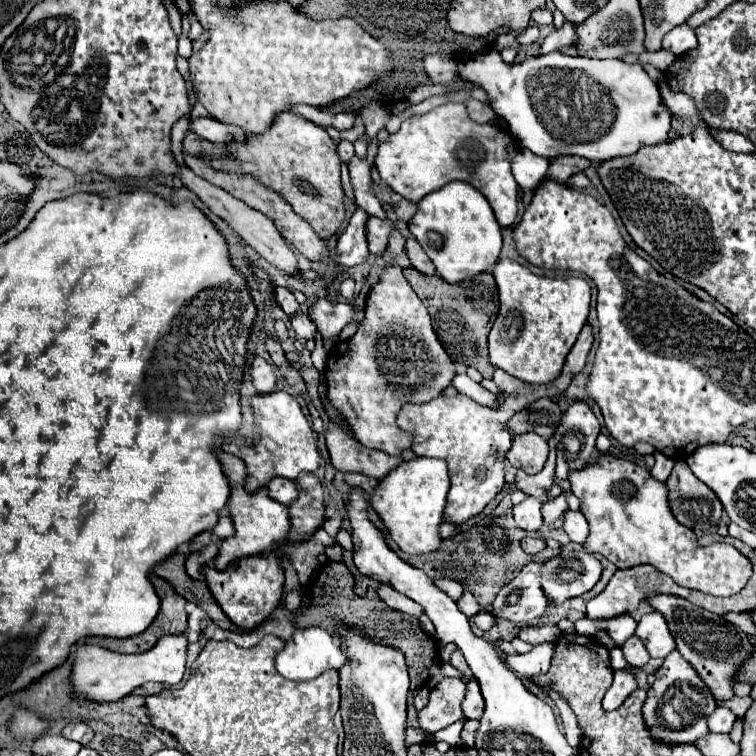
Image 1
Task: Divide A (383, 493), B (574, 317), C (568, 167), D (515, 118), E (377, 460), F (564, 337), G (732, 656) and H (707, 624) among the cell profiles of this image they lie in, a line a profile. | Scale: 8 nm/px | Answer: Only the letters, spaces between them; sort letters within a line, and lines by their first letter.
A
B F
C
D
E
G H

